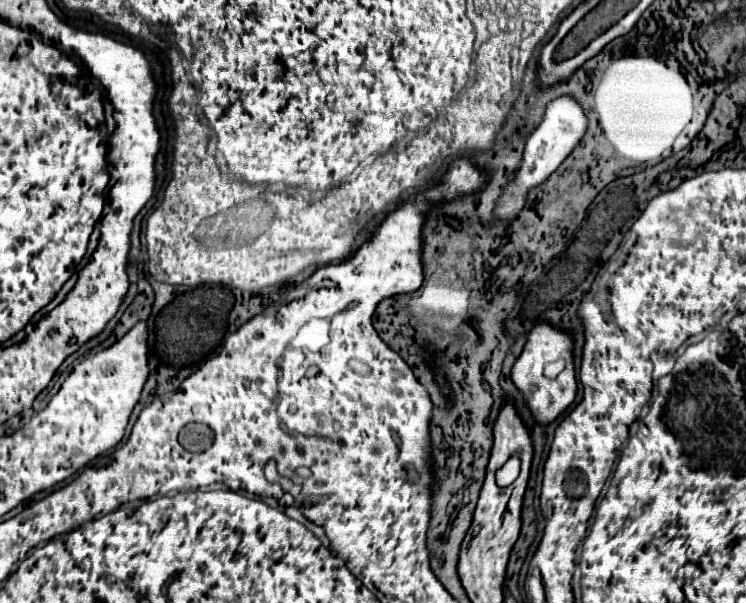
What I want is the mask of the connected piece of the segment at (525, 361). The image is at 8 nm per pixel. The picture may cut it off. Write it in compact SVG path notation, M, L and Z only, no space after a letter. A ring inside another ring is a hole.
M539 322L539 326L535 326L529 334L529 340L527 340L523 352L513 366L511 378L513 378L515 386L523 392L537 422L541 422L541 424L553 422L575 400L575 392L577 392L575 364L573 364L573 338L565 330L559 330L559 328L551 326L549 322ZM553 360L567 360L567 366L555 378L545 378L543 368L545 368L545 364L549 364Z

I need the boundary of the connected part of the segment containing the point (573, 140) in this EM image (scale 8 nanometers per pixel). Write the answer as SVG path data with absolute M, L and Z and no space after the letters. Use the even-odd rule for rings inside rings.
M561 96L553 102L549 102L547 110L545 110L545 116L543 116L543 122L535 128L535 132L525 142L525 152L523 152L519 172L515 172L515 178L507 184L503 196L497 202L495 218L511 220L513 216L517 216L519 210L523 208L523 204L525 204L527 192L533 186L545 182L557 170L557 166L581 142L581 138L585 136L585 130L587 130L587 118L585 118L581 106L577 104L577 100L573 96Z

